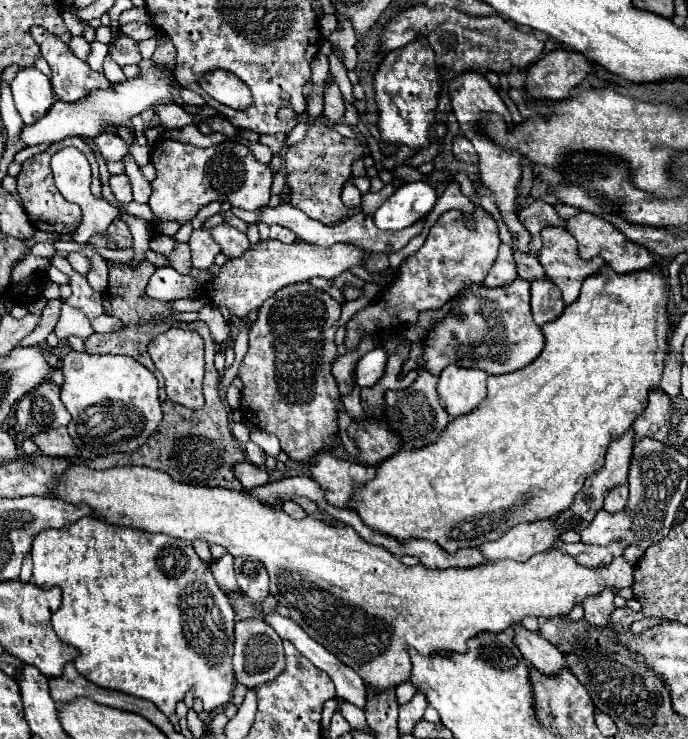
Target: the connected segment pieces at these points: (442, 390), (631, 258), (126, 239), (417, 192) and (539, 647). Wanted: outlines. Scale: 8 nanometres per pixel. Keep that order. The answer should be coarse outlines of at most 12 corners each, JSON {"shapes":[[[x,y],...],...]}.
{"shapes":[[[448,365],[440,405],[454,419],[486,397],[486,373]],[[568,219],[582,259],[604,257],[616,273],[652,267],[654,255],[606,219]],[[122,219],[110,223],[108,235],[122,249],[132,247],[132,233]],[[426,181],[400,187],[374,213],[378,229],[404,229],[436,205]],[[514,625],[514,643],[540,673],[568,669],[542,635]]]}

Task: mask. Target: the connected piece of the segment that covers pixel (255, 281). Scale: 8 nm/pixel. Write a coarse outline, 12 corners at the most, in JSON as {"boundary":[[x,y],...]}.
{"boundary":[[258,241],[214,277],[216,307],[244,319],[278,289],[334,279],[370,253]]}

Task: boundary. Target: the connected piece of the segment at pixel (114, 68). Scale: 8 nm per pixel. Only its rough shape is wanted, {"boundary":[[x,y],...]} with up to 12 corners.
{"boundary":[[108,55],[102,63],[104,77],[116,85],[126,81],[120,65]]}

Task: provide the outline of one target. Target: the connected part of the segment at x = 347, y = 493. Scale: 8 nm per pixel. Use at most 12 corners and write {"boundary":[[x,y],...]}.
{"boundary":[[324,453],[308,475],[330,505],[348,507],[354,483],[368,483],[374,467]]}

